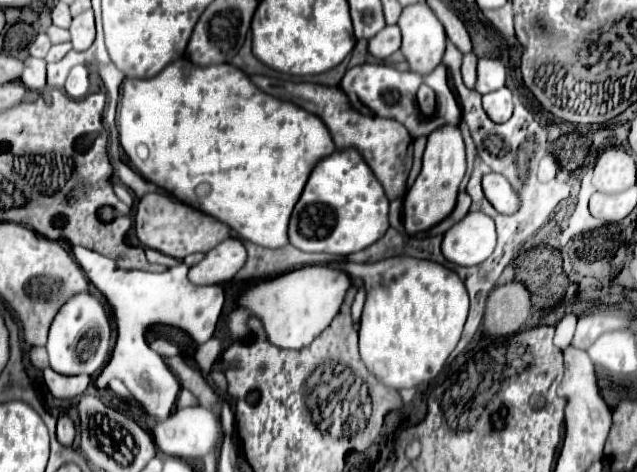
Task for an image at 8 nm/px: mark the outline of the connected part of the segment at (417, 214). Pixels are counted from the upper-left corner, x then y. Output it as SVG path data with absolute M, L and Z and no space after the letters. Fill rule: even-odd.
M437 128L427 138L427 148L423 154L423 168L415 184L407 190L403 198L403 226L407 234L429 230L451 214L457 200L459 184L465 176L465 146L459 128Z

